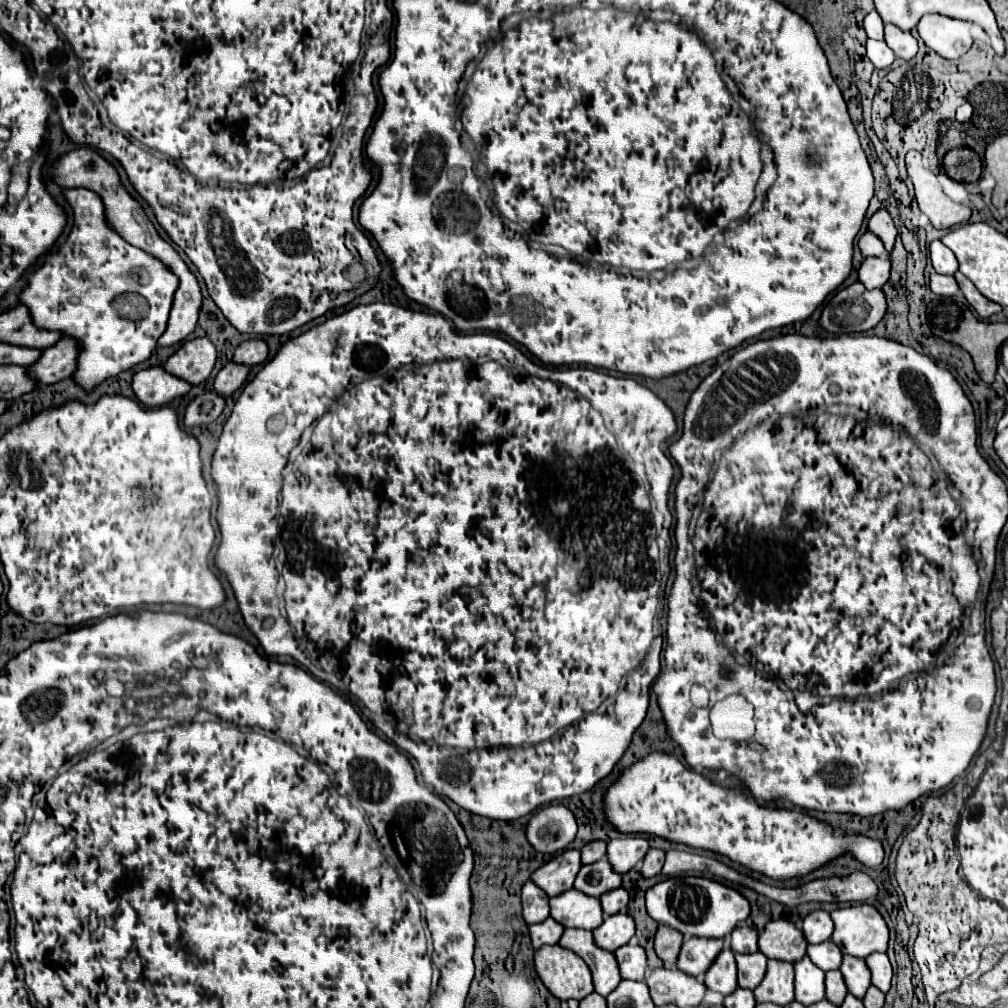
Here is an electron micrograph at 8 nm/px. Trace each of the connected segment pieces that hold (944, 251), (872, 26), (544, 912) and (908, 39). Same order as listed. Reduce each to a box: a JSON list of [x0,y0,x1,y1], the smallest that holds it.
[[929,240,957,276],[863,10,883,40],[521,882,549,924],[885,24,919,60]]

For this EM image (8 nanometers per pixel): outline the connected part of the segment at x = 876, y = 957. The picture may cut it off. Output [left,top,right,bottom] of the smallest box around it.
[865,952,893,992]

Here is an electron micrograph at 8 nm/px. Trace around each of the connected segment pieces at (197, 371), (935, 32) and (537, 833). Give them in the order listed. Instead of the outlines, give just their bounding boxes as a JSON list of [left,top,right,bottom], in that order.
[[163,336,217,384],[919,14,971,60],[527,806,577,854]]

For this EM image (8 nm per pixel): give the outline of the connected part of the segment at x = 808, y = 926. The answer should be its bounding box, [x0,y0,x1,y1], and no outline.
[803,910,833,944]

